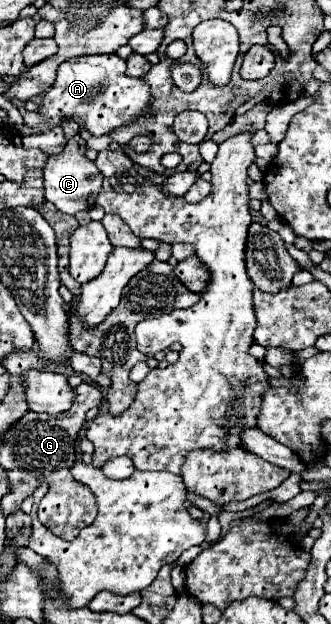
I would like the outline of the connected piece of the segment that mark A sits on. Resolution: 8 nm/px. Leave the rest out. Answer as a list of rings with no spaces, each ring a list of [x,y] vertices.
[[[95,54],[67,60],[59,66],[57,78],[51,90],[43,96],[39,112],[47,116],[49,124],[55,126],[63,118],[73,118],[81,128],[93,136],[109,134],[111,130],[131,122],[135,116],[145,112],[149,102],[149,86],[139,78],[125,76],[125,62],[117,54]]]

